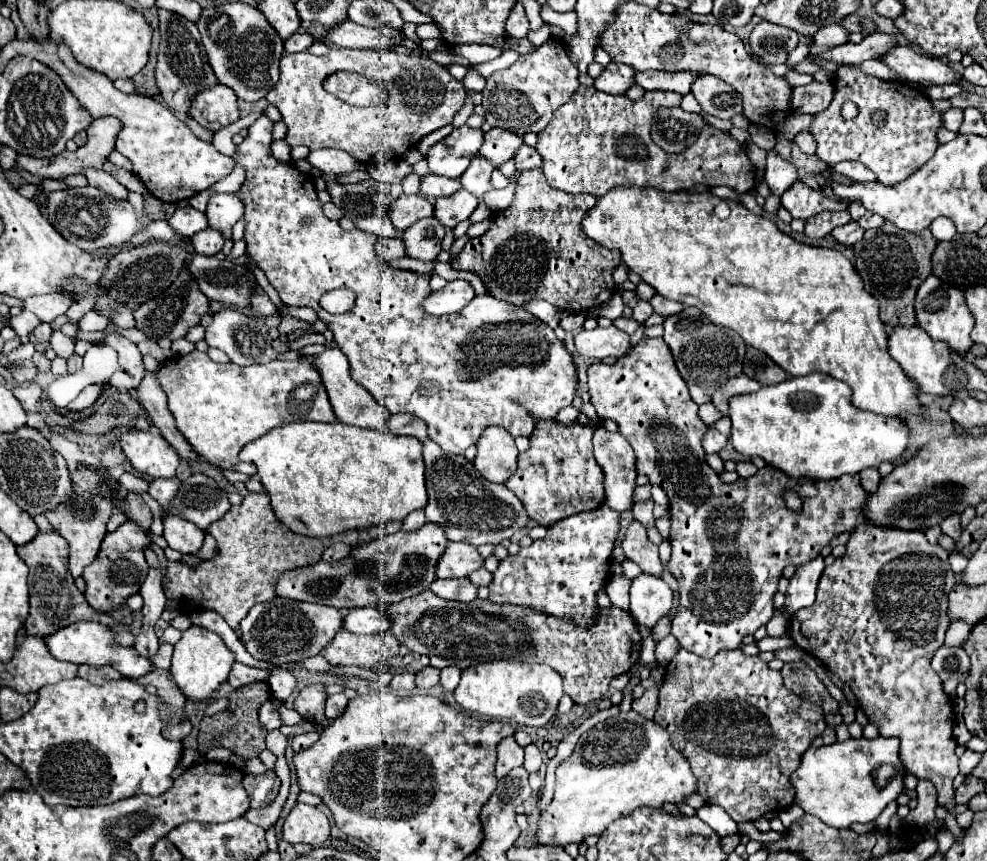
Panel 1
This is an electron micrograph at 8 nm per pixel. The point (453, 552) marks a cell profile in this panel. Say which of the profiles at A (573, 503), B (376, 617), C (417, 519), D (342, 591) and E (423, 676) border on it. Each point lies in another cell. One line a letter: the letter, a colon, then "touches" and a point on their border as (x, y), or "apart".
A: apart
B: apart
C: apart
D: touches (439, 558)
E: apart

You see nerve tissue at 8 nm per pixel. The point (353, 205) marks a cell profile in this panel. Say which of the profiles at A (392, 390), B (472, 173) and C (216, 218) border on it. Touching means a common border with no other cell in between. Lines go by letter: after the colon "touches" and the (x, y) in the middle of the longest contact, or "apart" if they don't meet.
A: touches (367, 231)
B: apart
C: apart

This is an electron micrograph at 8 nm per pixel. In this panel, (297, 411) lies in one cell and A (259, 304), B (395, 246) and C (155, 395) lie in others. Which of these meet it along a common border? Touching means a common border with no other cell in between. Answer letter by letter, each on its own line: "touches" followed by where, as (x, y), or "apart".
A: apart
B: apart
C: touches (174, 419)

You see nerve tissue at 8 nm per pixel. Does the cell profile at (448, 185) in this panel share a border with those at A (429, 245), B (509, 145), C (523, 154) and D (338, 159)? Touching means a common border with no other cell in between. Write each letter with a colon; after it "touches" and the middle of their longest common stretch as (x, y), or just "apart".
A: apart
B: apart
C: apart
D: apart

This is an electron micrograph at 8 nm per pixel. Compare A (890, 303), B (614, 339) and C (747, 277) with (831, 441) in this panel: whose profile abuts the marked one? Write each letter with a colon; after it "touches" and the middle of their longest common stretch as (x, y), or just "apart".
A: apart
B: apart
C: touches (850, 395)

